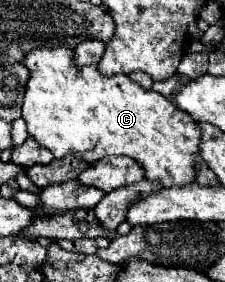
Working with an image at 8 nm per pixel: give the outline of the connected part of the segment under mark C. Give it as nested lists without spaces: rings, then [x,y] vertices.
[[[65,46],[31,50],[23,56],[23,66],[29,70],[29,80],[23,100],[23,120],[27,122],[29,136],[33,136],[43,148],[51,150],[55,158],[73,154],[93,164],[105,154],[129,156],[143,164],[145,178],[157,180],[163,186],[183,186],[195,180],[195,158],[199,156],[199,128],[191,118],[179,110],[169,98],[143,90],[129,76],[103,76],[97,66],[77,66],[73,62],[75,52]]]

